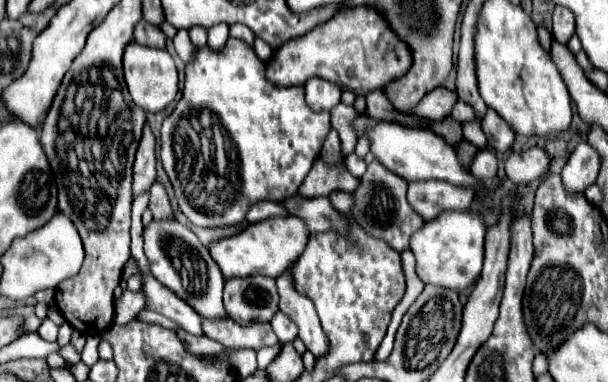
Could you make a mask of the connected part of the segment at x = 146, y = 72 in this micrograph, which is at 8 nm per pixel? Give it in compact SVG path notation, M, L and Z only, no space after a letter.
M134 40L124 50L124 80L132 100L144 112L164 110L176 98L176 92L178 92L178 72L176 72L174 58L168 54L168 50L142 46L142 44L136 44Z

